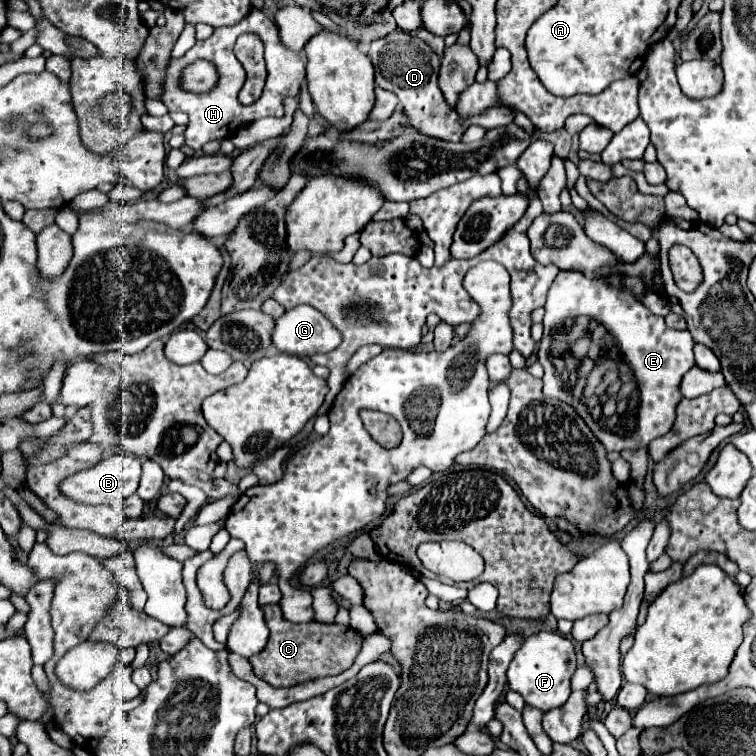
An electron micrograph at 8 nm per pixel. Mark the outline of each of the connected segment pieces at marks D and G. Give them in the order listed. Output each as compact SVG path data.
M394 30L392 34L378 38L370 44L370 60L376 70L376 84L384 90L392 90L404 112L412 118L412 126L424 134L430 134L434 138L444 138L450 142L460 142L462 134L470 124L480 124L484 128L496 128L506 126L514 122L514 112L510 108L490 108L484 114L464 118L458 114L456 106L450 106L438 86L438 72L440 72L440 56L414 32Z
M296 306L284 312L272 330L272 344L280 352L300 358L330 352L340 342L340 332L312 306Z

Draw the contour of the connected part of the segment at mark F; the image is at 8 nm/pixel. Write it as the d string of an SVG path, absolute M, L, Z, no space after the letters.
M538 632L528 636L514 654L508 668L508 686L510 690L522 694L528 706L546 712L566 703L572 690L570 680L576 668L576 652L566 636L558 632Z

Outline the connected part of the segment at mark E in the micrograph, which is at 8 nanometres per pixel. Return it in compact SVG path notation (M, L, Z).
M570 270L560 272L556 276L556 282L552 282L552 286L548 290L548 300L544 304L544 308L546 308L544 336L540 340L540 350L538 350L538 362L544 366L544 378L542 378L544 380L544 394L550 398L558 398L562 402L574 404L574 400L570 400L570 394L564 390L564 384L558 378L556 368L550 360L552 334L556 334L556 330L562 326L562 322L566 318L588 316L588 318L598 320L614 336L626 364L630 366L630 370L636 378L638 392L640 392L640 404L638 404L638 412L636 412L634 434L620 436L620 434L614 434L614 432L602 430L602 428L592 430L600 438L600 442L604 442L604 448L608 452L612 452L612 450L622 452L624 448L644 448L654 438L666 434L672 428L672 422L676 418L676 402L680 402L680 396L682 396L678 390L678 384L680 384L684 372L688 372L694 366L692 334L688 330L680 332L680 330L668 328L664 324L664 318L652 314L648 308L644 308L638 302L638 297L649 292L639 276L619 275L622 276L622 281L628 290L608 288L602 282L602 278L590 280L580 272L570 272Z

